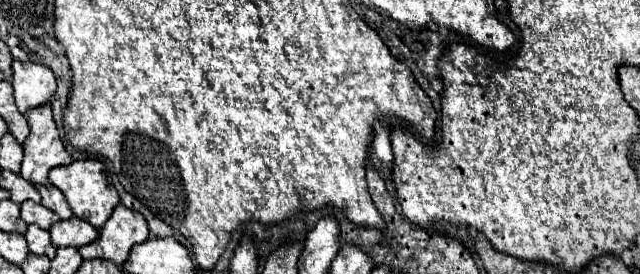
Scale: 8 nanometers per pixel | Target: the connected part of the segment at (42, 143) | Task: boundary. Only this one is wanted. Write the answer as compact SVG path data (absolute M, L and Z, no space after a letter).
M49 103L27 111L27 119L29 119L31 133L23 143L25 157L19 175L31 181L33 185L49 187L51 185L47 177L49 169L59 165L69 165L73 159L61 143Z

